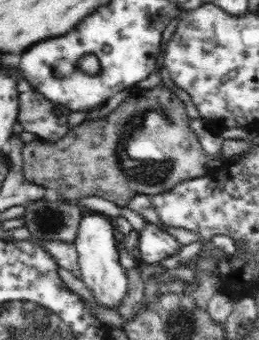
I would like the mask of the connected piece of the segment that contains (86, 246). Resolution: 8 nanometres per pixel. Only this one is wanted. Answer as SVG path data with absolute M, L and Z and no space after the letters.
M84 211L79 222L78 233L73 241L78 253L82 281L98 303L114 309L117 309L117 306L125 297L125 293L127 293L127 274L126 269L119 262L116 232L114 222L108 216Z

